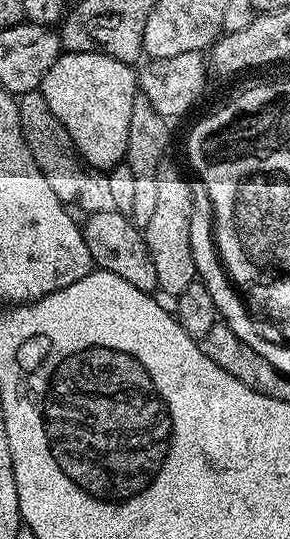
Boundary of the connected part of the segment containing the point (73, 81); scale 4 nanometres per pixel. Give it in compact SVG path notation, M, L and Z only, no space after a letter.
M63 51L43 79L41 91L49 111L61 119L65 131L94 169L109 171L115 165L124 164L129 143L129 119L133 115L133 103L137 96L137 73L132 66L121 63L104 53L68 53Z

